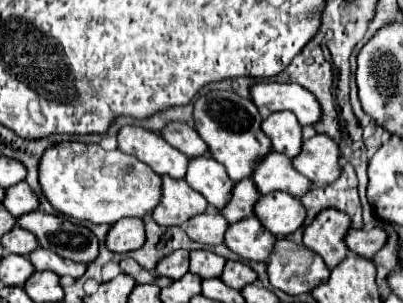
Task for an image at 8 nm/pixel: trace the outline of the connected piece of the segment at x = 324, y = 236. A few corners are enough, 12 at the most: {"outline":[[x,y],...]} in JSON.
{"outline":[[323,209],[303,231],[303,245],[329,269],[347,255],[349,217]]}

